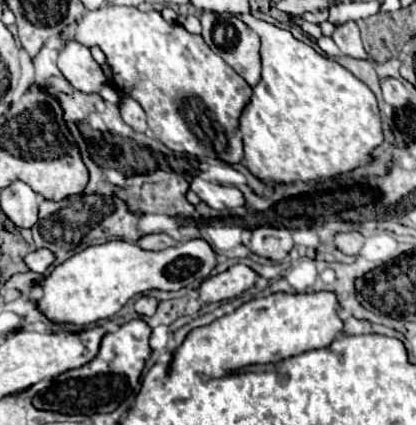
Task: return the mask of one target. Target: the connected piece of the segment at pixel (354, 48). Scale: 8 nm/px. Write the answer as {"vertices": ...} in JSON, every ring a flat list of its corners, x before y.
{"vertices":[[348,21,340,27,336,27,336,33,332,35,332,39,336,41,336,45,340,47,340,51,348,57,354,57,354,59,366,59,370,61,370,57,366,55,362,43,358,43,358,27,354,21]]}

